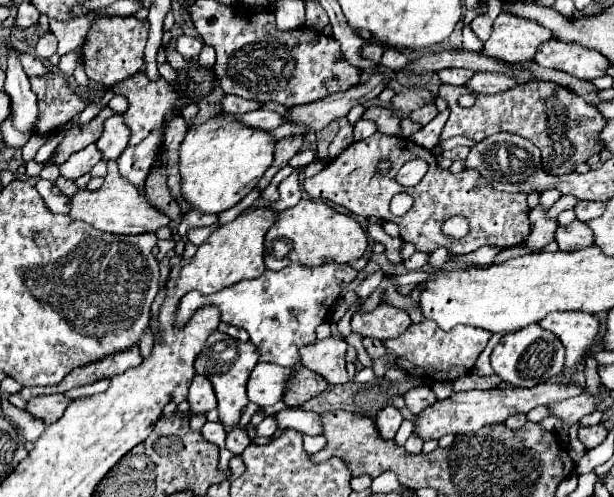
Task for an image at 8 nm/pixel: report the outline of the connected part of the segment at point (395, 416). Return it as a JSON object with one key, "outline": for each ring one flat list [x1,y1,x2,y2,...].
{"outline":[[394,405,382,409,382,411,378,413,378,417,376,417,378,431,380,431,380,435,382,435,384,439,394,439,394,435,396,435,396,431,398,431,398,427,402,425,402,421,404,421,404,417,402,417,402,413,398,411,398,407,394,407]]}

